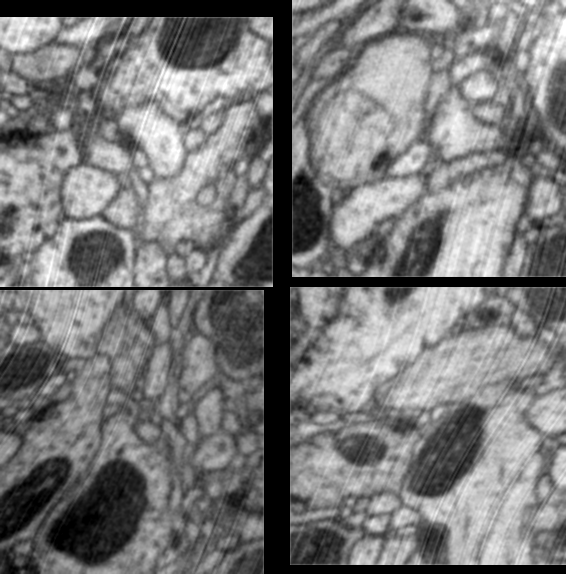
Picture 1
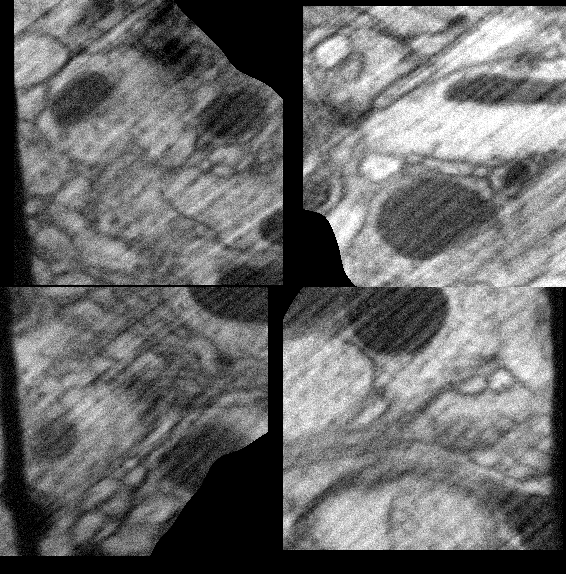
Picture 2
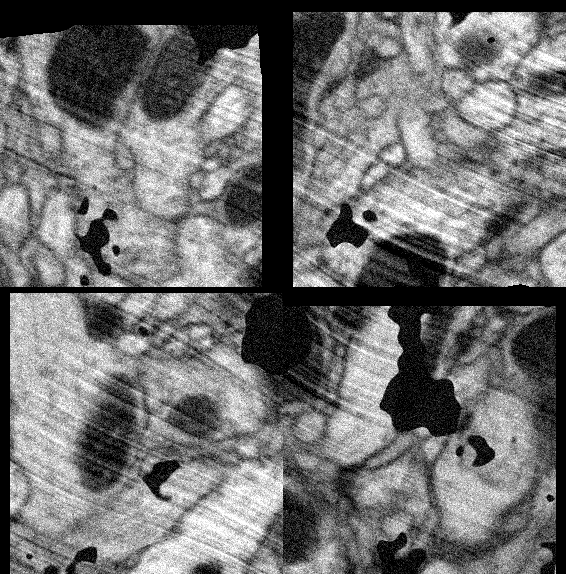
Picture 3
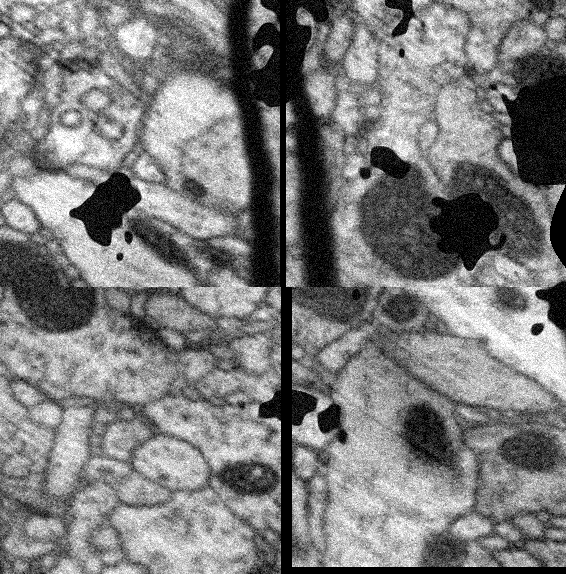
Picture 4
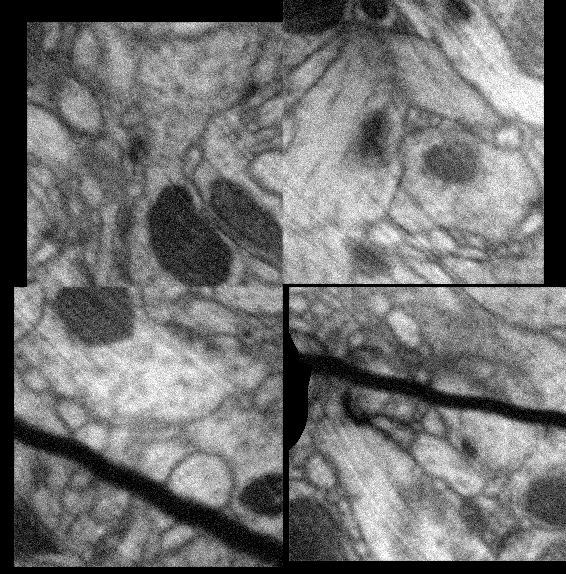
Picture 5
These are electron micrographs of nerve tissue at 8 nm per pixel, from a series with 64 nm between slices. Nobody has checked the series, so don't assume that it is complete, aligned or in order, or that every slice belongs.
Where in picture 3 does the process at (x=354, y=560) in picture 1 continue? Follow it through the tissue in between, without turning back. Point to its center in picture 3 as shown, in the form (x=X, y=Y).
(x=176, y=302)

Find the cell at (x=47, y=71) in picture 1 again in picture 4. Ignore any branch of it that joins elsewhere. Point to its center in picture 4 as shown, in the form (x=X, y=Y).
(x=171, y=312)

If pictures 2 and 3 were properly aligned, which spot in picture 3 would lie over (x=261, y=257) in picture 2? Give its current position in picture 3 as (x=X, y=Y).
(x=122, y=100)

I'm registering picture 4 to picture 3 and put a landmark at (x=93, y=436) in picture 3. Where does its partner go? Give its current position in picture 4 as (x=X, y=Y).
(x=415, y=451)

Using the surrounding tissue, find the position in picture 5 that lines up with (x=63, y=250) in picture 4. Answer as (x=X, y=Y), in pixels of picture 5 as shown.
(x=353, y=511)

